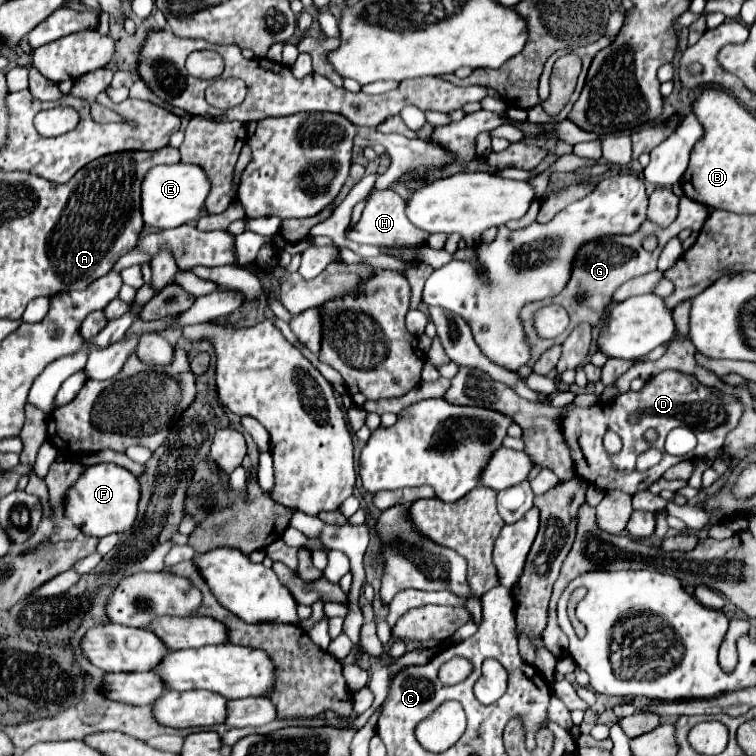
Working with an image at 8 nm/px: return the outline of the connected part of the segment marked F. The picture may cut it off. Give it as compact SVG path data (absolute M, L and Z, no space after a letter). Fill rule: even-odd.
M96 464L90 466L82 478L68 490L64 510L66 516L78 526L86 536L102 538L108 534L126 534L130 526L134 526L134 518L138 514L140 502L140 482L138 478L118 466L118 464Z

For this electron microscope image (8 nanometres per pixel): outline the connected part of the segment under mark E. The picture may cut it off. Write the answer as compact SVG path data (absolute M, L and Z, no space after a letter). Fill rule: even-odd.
M172 164L154 166L142 182L142 216L146 226L152 228L176 228L182 224L196 222L204 210L204 202L210 194L210 180L200 166L194 164Z

